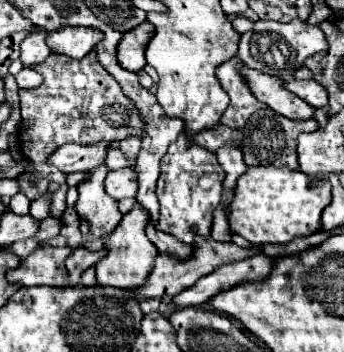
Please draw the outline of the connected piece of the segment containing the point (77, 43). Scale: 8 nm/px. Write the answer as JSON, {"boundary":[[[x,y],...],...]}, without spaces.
{"boundary":[[[60,27],[46,35],[46,43],[54,53],[60,53],[72,59],[82,59],[102,39],[104,39],[104,33],[94,27]]]}

